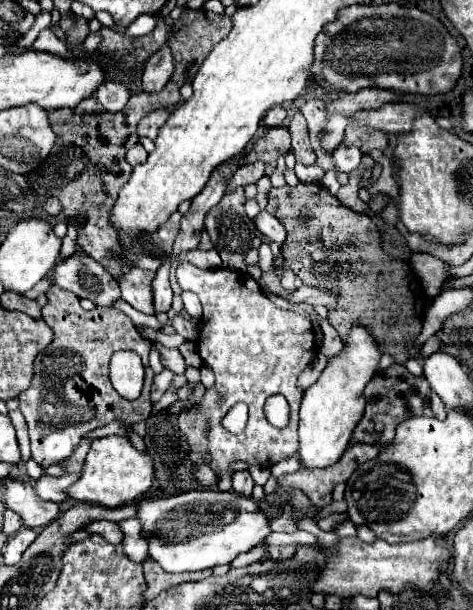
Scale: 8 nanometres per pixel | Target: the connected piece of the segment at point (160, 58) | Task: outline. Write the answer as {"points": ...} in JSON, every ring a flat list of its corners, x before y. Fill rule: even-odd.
{"points":[[165,44,155,54,151,54,145,62,143,90,145,92,159,92,169,82,173,70,175,70,175,60,173,60,169,44]]}

